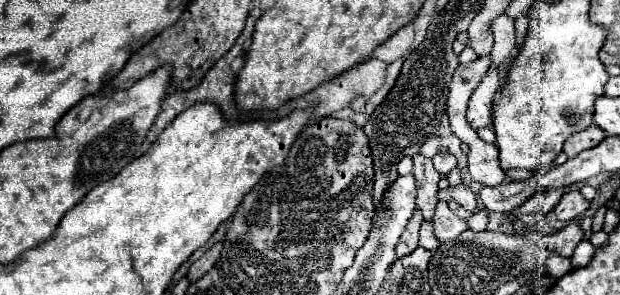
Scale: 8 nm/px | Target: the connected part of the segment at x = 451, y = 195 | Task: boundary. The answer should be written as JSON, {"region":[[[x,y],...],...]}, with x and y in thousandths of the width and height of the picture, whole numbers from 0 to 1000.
{"region":[[[744,620],[737,634],[724,634],[718,647],[708,647],[708,681],[711,675],[718,675],[718,681],[727,681],[731,675],[731,681],[737,681],[744,702],[750,702],[760,722],[769,708],[769,668],[756,641],[756,627],[750,627],[750,620]]]}

